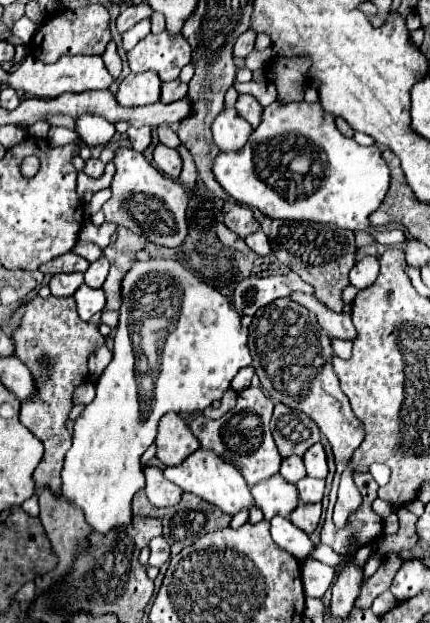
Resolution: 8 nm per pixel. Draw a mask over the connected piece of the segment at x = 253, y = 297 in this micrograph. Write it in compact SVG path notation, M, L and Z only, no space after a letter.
M296 272L268 278L248 278L236 286L232 302L240 314L252 316L258 308L274 302L276 298L286 298L292 292L312 294L312 286L302 282Z

